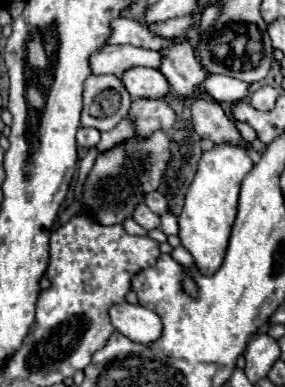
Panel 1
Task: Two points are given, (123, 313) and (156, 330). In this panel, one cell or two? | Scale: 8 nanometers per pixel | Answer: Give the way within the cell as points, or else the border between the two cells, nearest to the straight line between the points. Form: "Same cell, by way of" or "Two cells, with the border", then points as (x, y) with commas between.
Same cell, by way of (136, 327)

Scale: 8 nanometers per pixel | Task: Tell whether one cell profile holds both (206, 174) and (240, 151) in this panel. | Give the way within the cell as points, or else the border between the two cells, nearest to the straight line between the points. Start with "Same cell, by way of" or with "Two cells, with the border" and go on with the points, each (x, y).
Same cell, by way of (230, 168)

